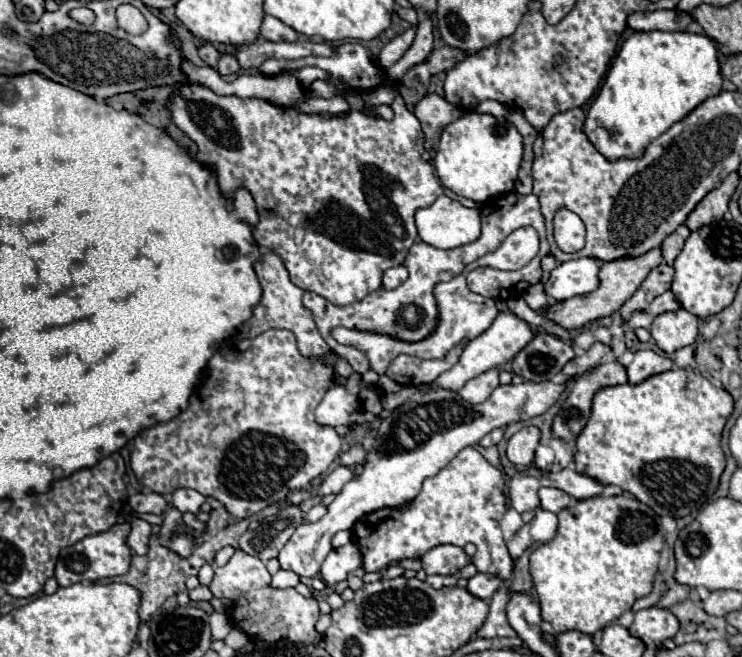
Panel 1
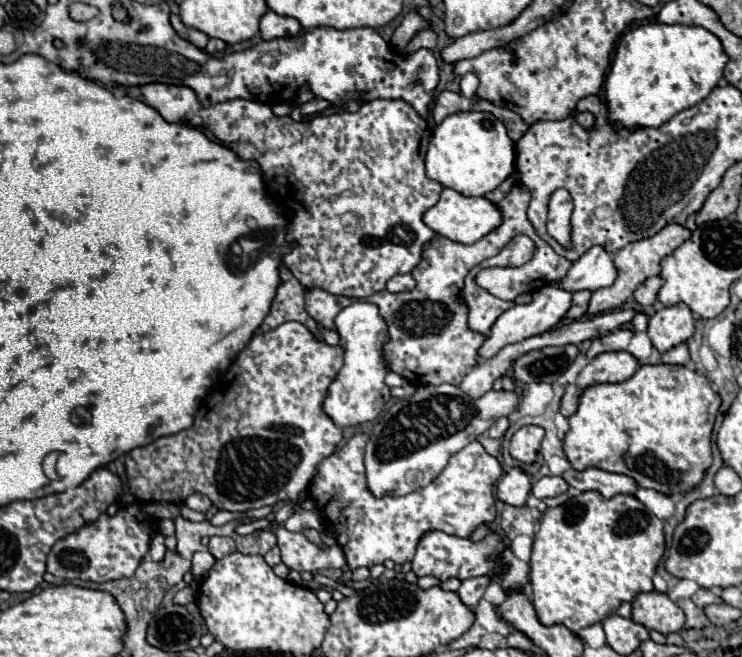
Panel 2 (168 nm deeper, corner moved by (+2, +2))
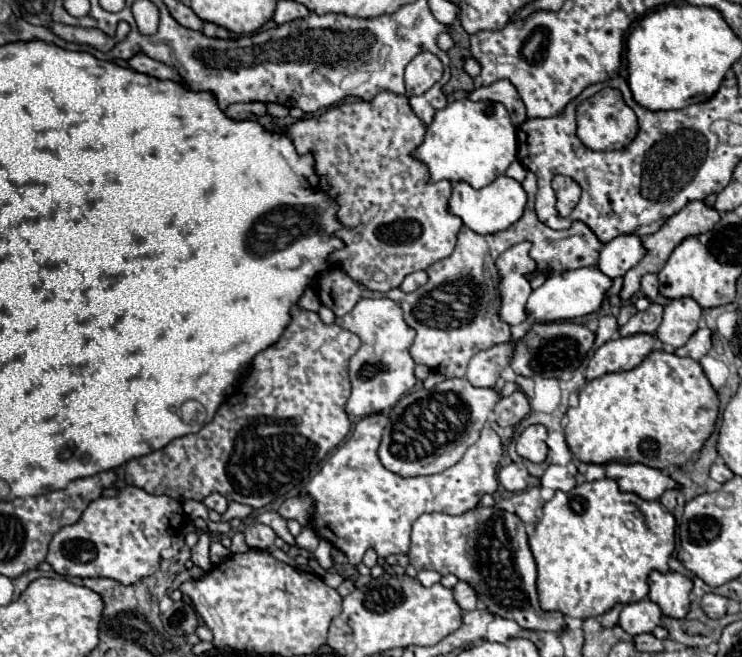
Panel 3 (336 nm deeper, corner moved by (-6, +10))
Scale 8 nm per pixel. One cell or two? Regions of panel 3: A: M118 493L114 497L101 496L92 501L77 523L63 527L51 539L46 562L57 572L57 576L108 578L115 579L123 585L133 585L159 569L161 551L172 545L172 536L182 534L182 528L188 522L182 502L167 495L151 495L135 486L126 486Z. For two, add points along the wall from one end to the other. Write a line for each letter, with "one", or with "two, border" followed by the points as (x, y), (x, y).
A: one

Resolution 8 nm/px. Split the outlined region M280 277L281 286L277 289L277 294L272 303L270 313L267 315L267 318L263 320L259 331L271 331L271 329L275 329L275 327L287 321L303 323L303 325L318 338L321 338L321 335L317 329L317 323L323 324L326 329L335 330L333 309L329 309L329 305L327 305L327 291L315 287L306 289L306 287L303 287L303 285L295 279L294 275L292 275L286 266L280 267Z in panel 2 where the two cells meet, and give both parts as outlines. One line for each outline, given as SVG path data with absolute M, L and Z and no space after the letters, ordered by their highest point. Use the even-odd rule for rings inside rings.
M286 266L280 267L281 286L277 289L270 313L263 320L259 331L271 331L287 321L303 323L309 331L321 338L317 322L304 305L306 287L303 287Z
M311 287L304 295L305 310L317 323L323 324L326 329L335 330L333 309L327 305L327 291Z

